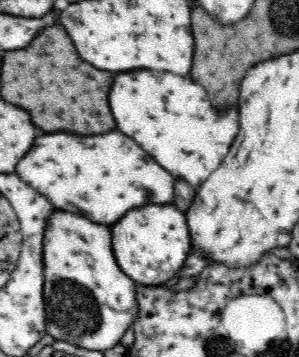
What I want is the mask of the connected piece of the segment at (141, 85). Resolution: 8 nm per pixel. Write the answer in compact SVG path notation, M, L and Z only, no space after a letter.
M140 68L126 74L118 74L110 90L110 108L120 132L134 138L174 178L184 178L192 186L200 186L218 168L218 164L224 160L230 144L234 142L238 134L239 107L238 110L234 106L226 112L216 112L210 100L206 98L206 92L202 86L178 74L168 74L160 70Z

